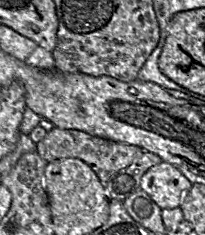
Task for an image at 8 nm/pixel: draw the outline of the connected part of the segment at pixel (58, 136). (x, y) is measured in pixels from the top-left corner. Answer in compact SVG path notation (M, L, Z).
M56 127L47 132L46 136L36 145L40 157L49 163L59 159L80 159L91 167L103 185L120 170L128 167L144 151L138 146L93 136L80 130Z

